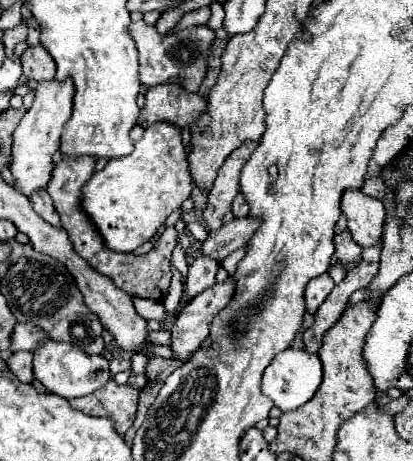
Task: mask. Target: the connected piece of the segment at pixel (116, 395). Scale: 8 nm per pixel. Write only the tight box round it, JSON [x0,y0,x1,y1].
[70,381,138,435]

